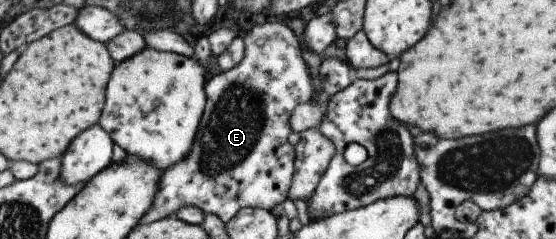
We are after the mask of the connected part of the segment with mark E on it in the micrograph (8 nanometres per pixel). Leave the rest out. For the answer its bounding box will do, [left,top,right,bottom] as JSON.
[139,21,312,223]

